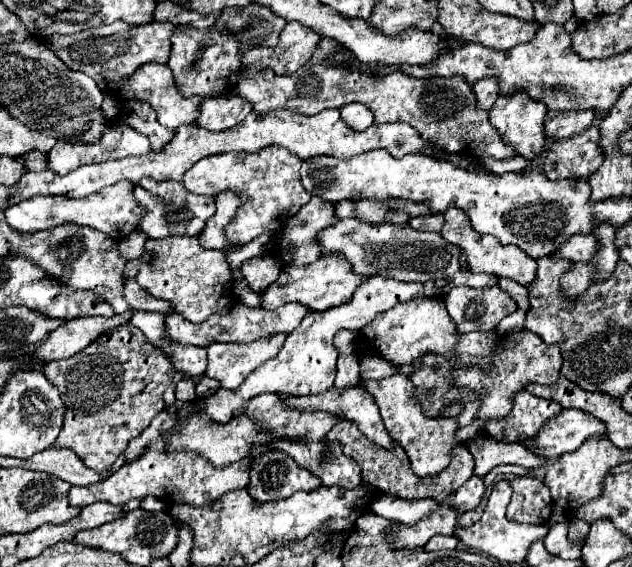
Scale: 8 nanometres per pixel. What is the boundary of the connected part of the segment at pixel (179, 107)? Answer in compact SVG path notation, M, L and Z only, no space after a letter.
M145 64L141 70L137 70L127 82L125 86L119 90L119 96L123 96L123 100L145 100L153 106L153 110L157 112L157 120L159 124L163 124L169 130L177 130L183 124L193 124L199 116L199 108L203 104L201 96L193 96L193 98L185 98L181 96L181 92L175 86L175 76L169 70L169 66L159 66L159 64Z

